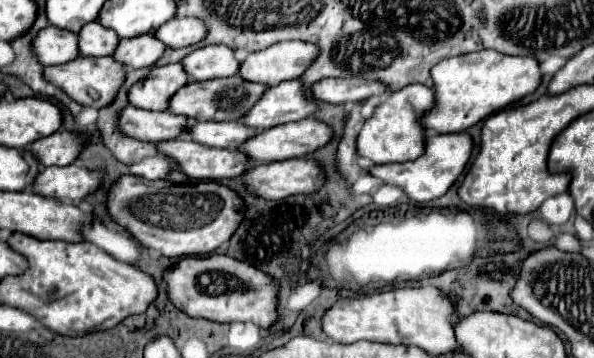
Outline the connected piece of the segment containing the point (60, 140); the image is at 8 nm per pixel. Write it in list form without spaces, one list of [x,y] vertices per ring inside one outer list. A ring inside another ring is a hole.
[[[55,132],[51,136],[39,138],[27,150],[35,156],[41,166],[67,166],[81,152],[87,136],[75,136],[71,132]]]

